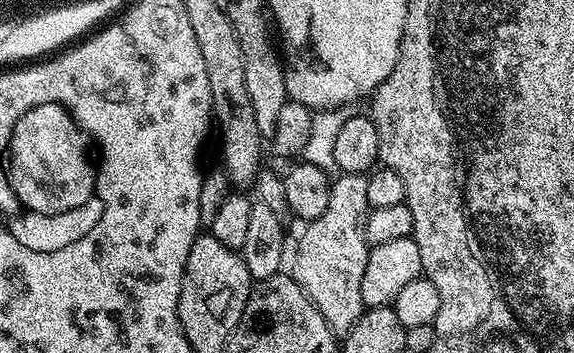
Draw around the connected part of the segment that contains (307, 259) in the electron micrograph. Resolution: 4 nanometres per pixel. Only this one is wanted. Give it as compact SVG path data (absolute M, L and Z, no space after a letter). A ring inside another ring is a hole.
M339 174L330 184L328 205L324 213L307 222L294 251L292 274L296 285L310 298L310 304L324 317L335 336L350 334L361 317L364 304L360 297L360 284L364 281L364 265L368 265L371 246L366 241L364 225L368 205L366 175Z

